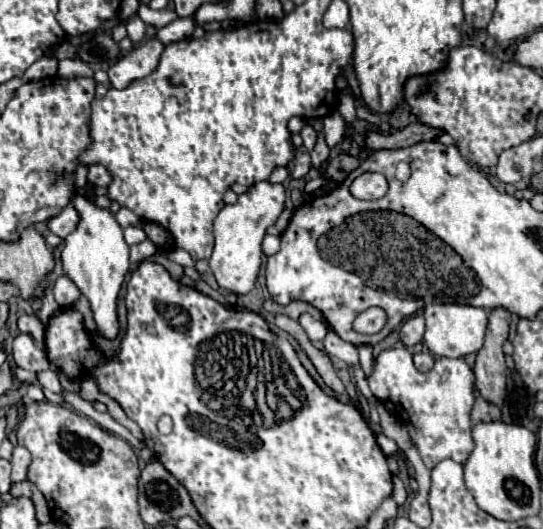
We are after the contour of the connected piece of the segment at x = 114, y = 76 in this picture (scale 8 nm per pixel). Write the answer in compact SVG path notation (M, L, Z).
M148 40L142 46L136 46L130 54L118 60L114 66L108 68L110 86L116 90L126 88L132 80L148 76L158 66L158 56L162 54L162 44L158 40Z

